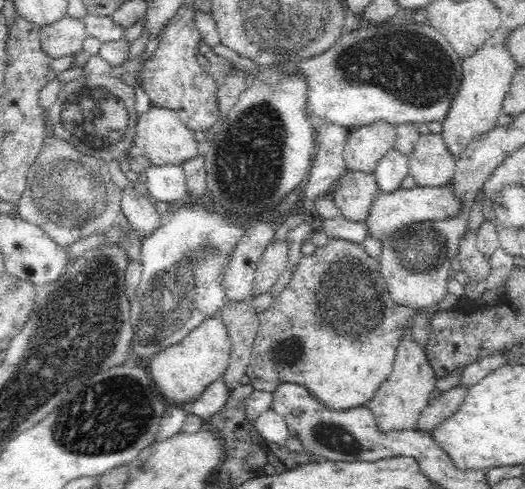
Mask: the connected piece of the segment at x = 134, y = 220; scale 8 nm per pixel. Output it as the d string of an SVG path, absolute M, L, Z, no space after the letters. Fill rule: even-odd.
M132 184L122 189L119 207L139 240L144 241L152 236L162 225L161 213L157 211L153 202L143 199Z

